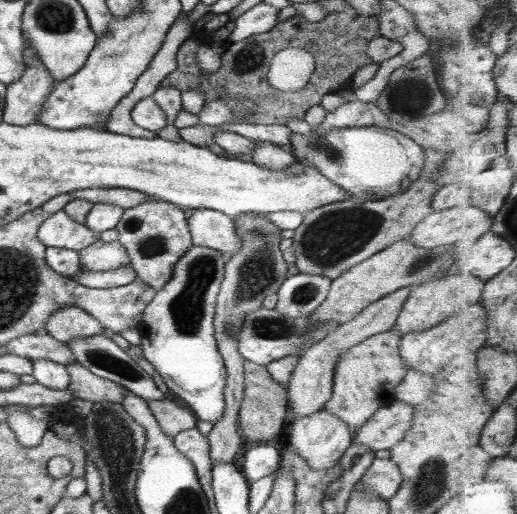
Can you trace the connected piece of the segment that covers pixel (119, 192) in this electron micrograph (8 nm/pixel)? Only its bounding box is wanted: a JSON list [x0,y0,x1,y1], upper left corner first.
[68,187,149,210]

